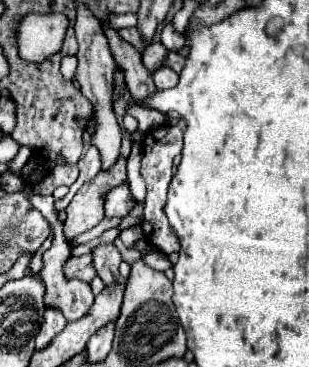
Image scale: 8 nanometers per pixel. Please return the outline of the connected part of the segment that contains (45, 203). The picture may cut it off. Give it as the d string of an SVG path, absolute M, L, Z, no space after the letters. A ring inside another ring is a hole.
M31 196L31 204L47 218L47 222L51 224L53 228L53 244L49 250L43 252L43 270L39 272L43 284L45 284L45 306L47 308L57 308L61 310L61 314L65 316L67 322L77 322L79 318L83 318L87 314L87 310L91 308L93 304L93 292L91 292L91 286L81 282L81 280L67 280L63 274L61 274L61 266L65 262L65 258L69 258L69 244L65 242L65 234L63 234L63 222L59 220L59 214L57 214L57 208L55 208L55 198L53 196Z

